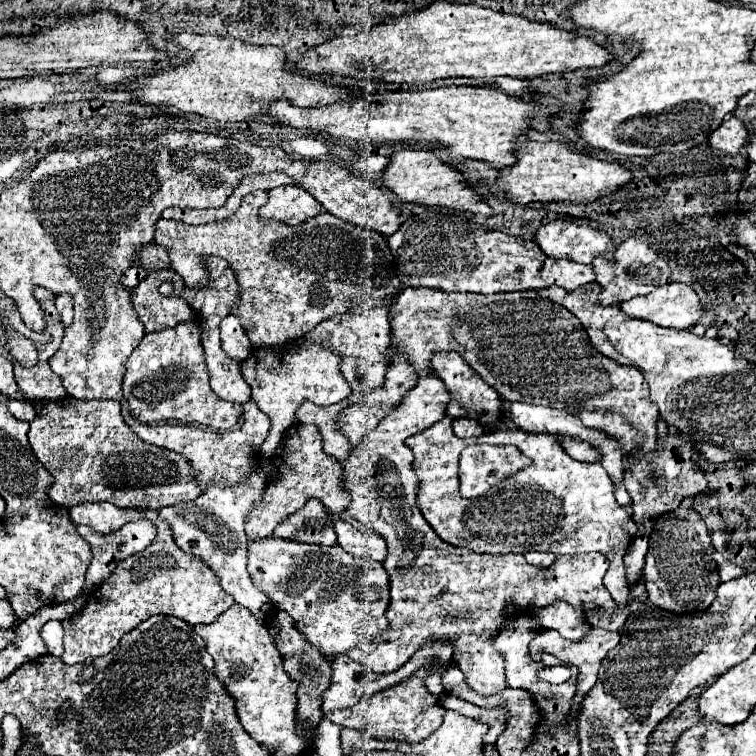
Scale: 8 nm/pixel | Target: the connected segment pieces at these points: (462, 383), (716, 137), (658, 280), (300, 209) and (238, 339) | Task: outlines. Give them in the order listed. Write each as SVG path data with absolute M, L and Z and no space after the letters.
M435 353L433 355L433 371L437 377L443 379L451 393L451 401L447 405L447 415L457 419L457 417L471 417L477 419L485 429L495 429L497 423L501 421L501 397L497 395L495 389L491 389L457 353Z
M731 117L731 119L725 119L711 135L709 135L709 147L713 149L719 149L723 153L729 153L729 155L737 155L739 149L743 147L745 139L749 139L747 131L745 131L745 125Z
M629 237L621 245L617 245L613 259L593 259L593 271L595 271L595 281L601 285L599 293L599 303L601 305L617 305L621 301L627 301L635 295L645 295L651 293L655 287L669 283L669 265L663 261L647 243Z
M283 185L269 191L269 201L259 209L263 219L277 219L289 225L311 219L321 213L321 205L301 187Z
M233 315L225 317L219 325L219 333L221 333L221 349L225 351L227 357L231 359L235 357L237 361L243 361L251 353L251 343L245 337L245 331L241 329L237 317Z

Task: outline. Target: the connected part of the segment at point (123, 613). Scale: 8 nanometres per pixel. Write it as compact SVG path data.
M93 503L93 505L71 507L69 515L75 525L83 523L101 535L115 533L129 521L149 519L157 527L157 537L145 551L121 559L111 577L97 587L97 593L91 593L87 597L85 607L71 619L61 621L65 629L65 639L63 639L65 651L61 659L65 663L73 665L73 663L83 663L89 657L107 655L127 631L135 629L141 621L149 619L151 615L159 613L177 615L191 625L199 625L199 623L213 623L219 617L219 613L223 613L235 603L233 597L229 597L229 593L221 589L217 575L209 567L205 567L203 561L199 561L189 553L181 553L181 549L177 549L173 535L169 533L169 525L165 525L165 521L157 517L157 511L153 509L127 511L127 509L117 509L115 505L109 503Z

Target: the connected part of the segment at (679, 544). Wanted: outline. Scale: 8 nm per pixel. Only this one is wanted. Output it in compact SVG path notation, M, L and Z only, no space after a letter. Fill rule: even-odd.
M679 505L675 511L661 515L653 527L643 567L649 601L673 613L705 609L715 599L715 589L719 585L717 573L711 571L717 571L717 565L711 557L709 531L699 513L693 507Z

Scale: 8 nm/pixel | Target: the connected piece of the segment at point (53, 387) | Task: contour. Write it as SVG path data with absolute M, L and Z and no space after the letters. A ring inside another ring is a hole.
M47 361L35 367L15 365L15 381L27 401L57 401L67 395L61 379L49 369Z

